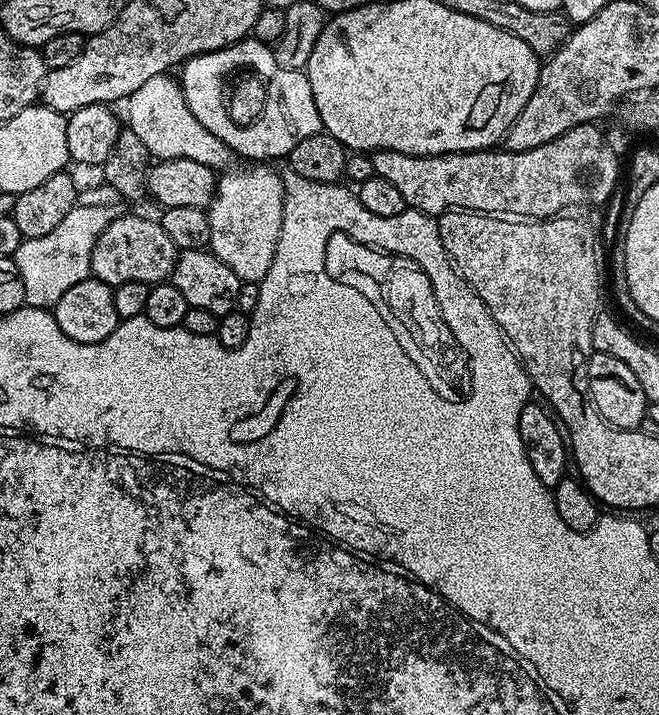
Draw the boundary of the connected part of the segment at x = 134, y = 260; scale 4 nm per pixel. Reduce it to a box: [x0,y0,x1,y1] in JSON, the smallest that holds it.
[92,214,178,286]

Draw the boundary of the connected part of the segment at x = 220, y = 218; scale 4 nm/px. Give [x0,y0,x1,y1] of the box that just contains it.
[206,162,284,282]

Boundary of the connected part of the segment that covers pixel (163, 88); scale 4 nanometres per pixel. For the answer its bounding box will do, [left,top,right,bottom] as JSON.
[126,74,234,170]

